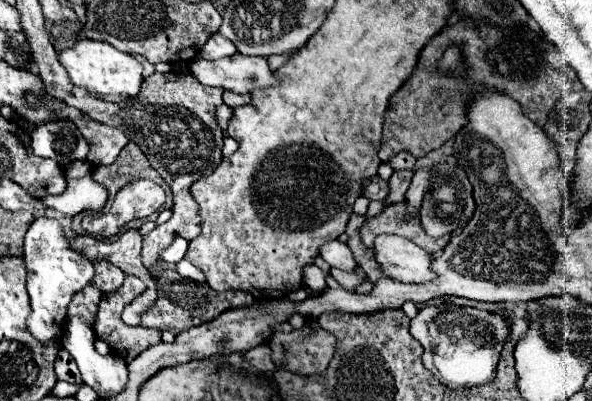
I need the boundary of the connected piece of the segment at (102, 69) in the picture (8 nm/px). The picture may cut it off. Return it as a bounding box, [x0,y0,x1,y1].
[58,40,142,102]

